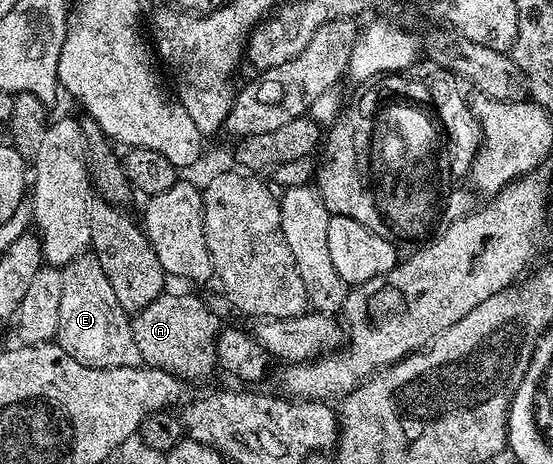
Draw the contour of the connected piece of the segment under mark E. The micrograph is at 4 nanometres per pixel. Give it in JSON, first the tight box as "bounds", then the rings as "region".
{"bounds":[56,253,143,368],"region":[[[90,253],[61,268],[62,298],[56,342],[76,361],[90,368],[138,367],[143,364],[134,341],[131,318],[118,303],[101,263]]]}

